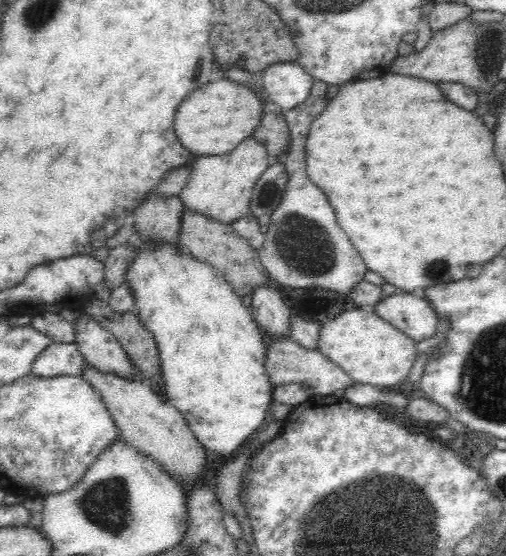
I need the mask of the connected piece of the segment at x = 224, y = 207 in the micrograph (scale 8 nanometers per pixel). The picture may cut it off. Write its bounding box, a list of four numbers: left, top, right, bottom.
[177,136,271,225]

